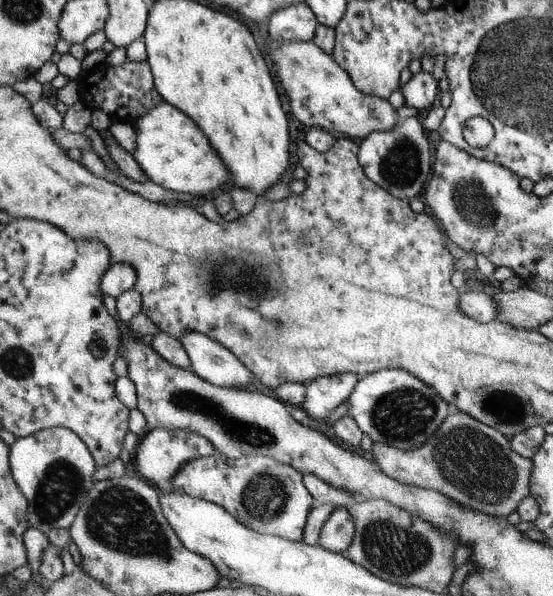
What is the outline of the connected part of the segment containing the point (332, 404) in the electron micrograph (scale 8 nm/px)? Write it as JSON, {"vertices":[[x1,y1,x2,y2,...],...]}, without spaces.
{"vertices":[[354,373,320,377,305,385,301,408,315,420,326,420,355,391,360,377]]}

